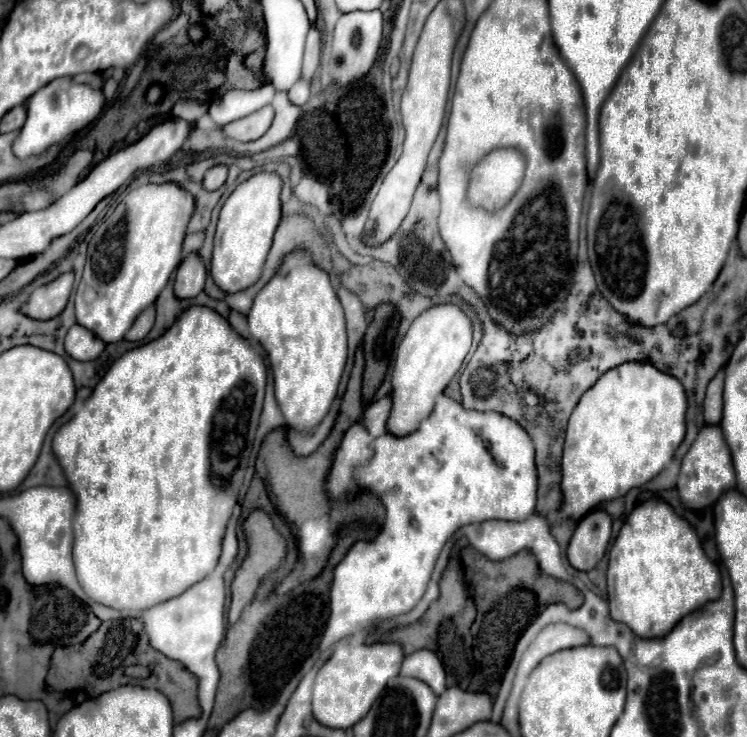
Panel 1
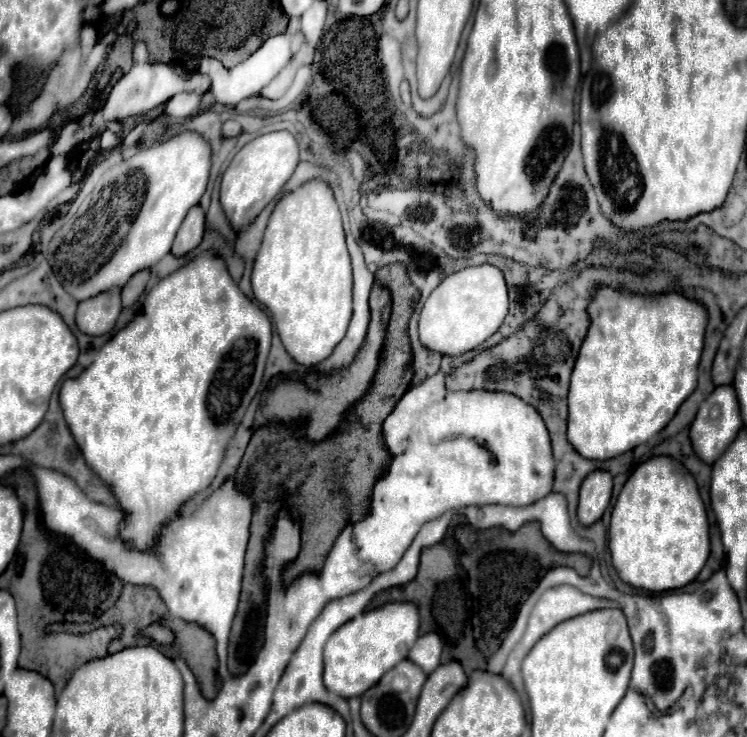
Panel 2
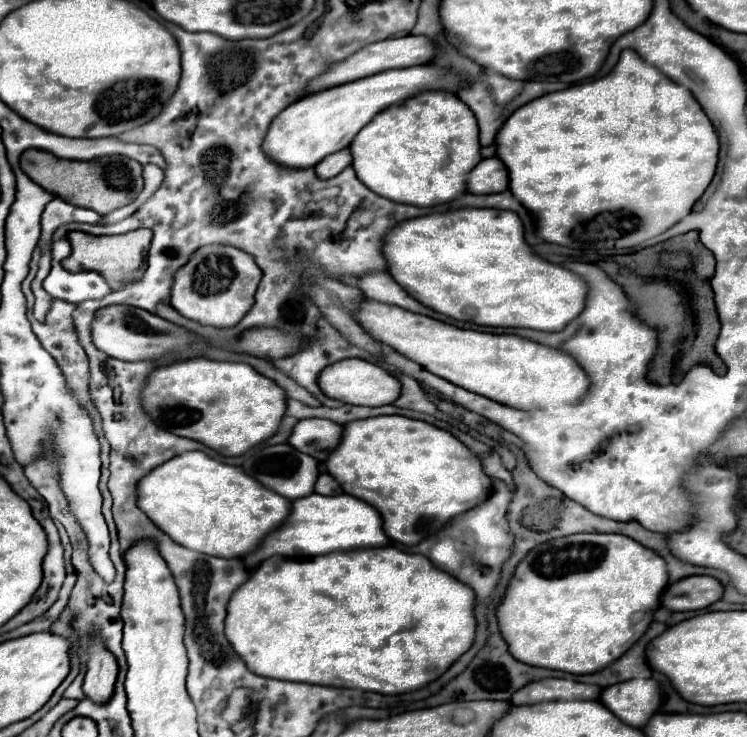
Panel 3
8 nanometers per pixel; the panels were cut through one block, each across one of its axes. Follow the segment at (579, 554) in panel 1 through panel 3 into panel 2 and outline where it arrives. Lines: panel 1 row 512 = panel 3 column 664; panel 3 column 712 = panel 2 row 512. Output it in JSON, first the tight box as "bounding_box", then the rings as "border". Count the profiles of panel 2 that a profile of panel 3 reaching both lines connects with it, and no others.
{"bounding_box":[578,470,612,526],"border":[[[594,470],[580,484],[578,520],[586,526],[598,522],[612,498],[612,476],[606,470]]]}

